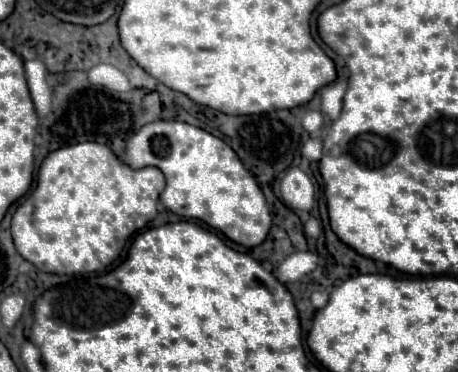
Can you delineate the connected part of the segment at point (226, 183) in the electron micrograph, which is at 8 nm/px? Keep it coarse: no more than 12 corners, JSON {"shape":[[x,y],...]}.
{"shape":[[182,121],[144,125],[134,169],[166,177],[160,200],[256,247],[266,199],[222,139]]}

